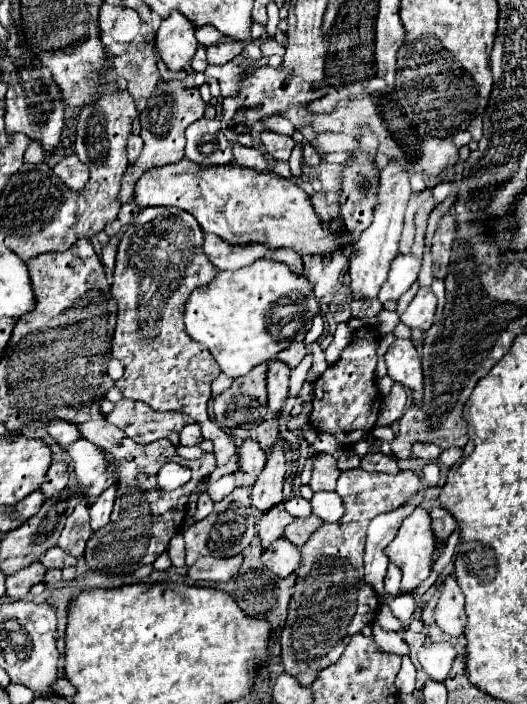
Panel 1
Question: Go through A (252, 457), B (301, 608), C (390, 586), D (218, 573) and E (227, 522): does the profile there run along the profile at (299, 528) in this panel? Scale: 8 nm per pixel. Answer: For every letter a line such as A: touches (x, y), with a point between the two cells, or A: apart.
A: apart
B: touches (311, 534)
C: apart
D: apart
E: apart

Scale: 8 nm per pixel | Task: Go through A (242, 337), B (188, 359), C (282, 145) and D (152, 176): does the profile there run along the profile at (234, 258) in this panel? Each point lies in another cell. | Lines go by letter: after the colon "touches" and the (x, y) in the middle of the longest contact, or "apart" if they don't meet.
A: touches (243, 267)
B: touches (207, 255)
C: apart
D: touches (237, 243)

